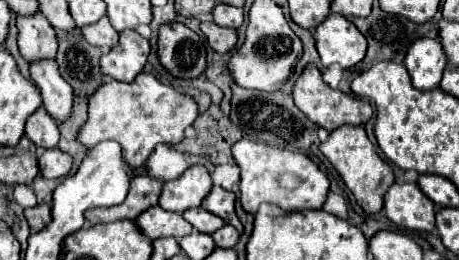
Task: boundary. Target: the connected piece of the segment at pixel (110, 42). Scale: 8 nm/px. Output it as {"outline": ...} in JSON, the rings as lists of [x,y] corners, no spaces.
{"outline":[[[106,16],[100,18],[96,24],[84,26],[82,34],[84,34],[86,42],[90,42],[92,46],[100,46],[102,50],[110,50],[118,42],[118,32],[112,28],[112,24],[108,22]]]}

